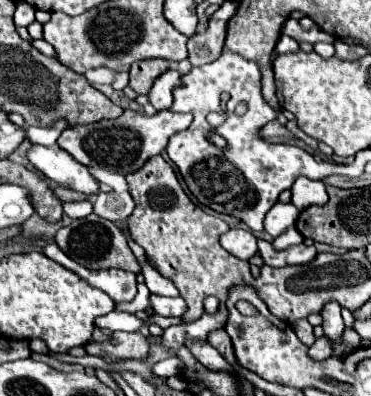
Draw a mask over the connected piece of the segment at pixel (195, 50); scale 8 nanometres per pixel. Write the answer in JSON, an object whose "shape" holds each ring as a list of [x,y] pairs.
{"shape":[[[210,19],[208,31],[204,35],[192,35],[192,39],[188,41],[188,53],[190,53],[188,61],[194,67],[216,61],[222,53],[224,37],[226,37],[226,21]]]}

